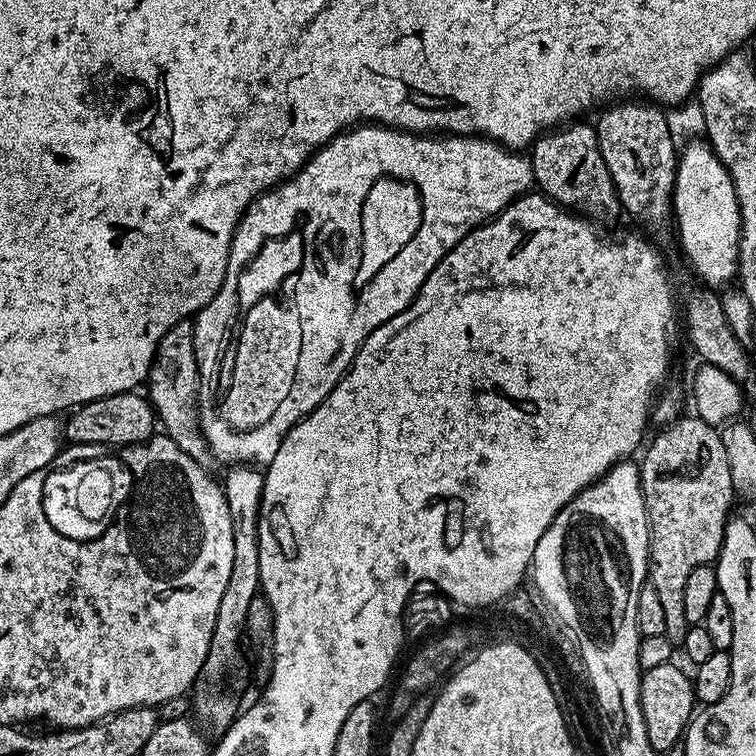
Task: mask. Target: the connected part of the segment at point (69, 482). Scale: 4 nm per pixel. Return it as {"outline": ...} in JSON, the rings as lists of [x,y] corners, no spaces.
{"outline":[[[108,454],[106,458],[92,458],[53,470],[43,480],[42,508],[50,524],[60,534],[75,540],[95,540],[99,537],[131,496],[134,477],[118,456]]]}

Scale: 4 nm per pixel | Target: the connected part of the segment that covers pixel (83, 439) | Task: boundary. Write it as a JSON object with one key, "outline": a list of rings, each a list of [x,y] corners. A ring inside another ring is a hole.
{"outline":[[[136,390],[86,402],[79,405],[68,418],[62,424],[62,436],[67,443],[69,440],[72,444],[105,444],[108,450],[119,450],[131,444],[146,442],[158,428],[156,409],[152,407],[147,395]]]}

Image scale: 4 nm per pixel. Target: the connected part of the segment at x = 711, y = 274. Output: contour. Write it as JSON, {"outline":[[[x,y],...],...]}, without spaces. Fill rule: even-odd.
{"outline":[[[697,138],[685,145],[678,156],[676,165],[676,185],[672,191],[672,210],[674,228],[680,231],[680,244],[688,251],[688,260],[692,268],[708,286],[728,284],[737,279],[740,267],[740,207],[734,190],[734,182],[712,145]]]}

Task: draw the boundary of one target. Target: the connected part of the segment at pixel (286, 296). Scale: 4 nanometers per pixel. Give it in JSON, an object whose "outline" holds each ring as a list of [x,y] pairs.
{"outline":[[[365,122],[347,129],[343,134],[329,140],[327,144],[317,147],[308,157],[308,161],[289,180],[260,193],[238,222],[236,233],[232,236],[226,278],[218,294],[214,294],[214,298],[208,303],[207,311],[224,320],[224,336],[220,336],[219,330],[210,324],[197,323],[194,327],[196,362],[201,382],[198,397],[200,429],[204,431],[213,457],[217,461],[221,460],[224,466],[237,464],[267,466],[274,458],[274,454],[278,454],[278,446],[290,429],[303,416],[314,411],[328,397],[330,390],[334,390],[334,386],[352,365],[352,360],[363,340],[371,332],[378,330],[378,326],[390,322],[390,318],[408,309],[412,299],[416,297],[418,290],[434,270],[434,266],[438,266],[443,256],[454,250],[454,246],[458,246],[458,242],[462,242],[462,238],[466,238],[468,232],[487,224],[519,196],[533,191],[535,183],[532,162],[527,155],[505,148],[503,144],[486,136],[448,134],[443,138],[437,138],[432,134],[413,134],[404,132],[401,128]]]}

